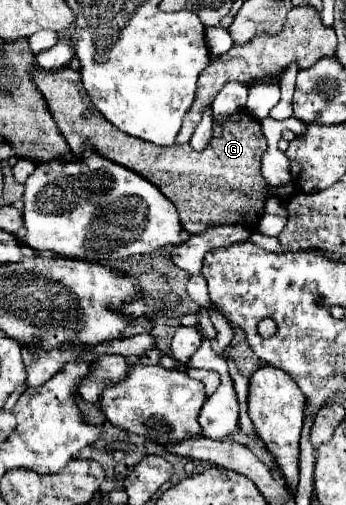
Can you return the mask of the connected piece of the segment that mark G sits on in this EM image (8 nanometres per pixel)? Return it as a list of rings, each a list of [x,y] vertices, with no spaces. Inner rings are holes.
[[[70,66],[60,70],[36,68],[32,72],[32,80],[44,96],[48,110],[76,160],[82,160],[84,146],[90,140],[92,148],[102,154],[102,158],[108,158],[110,162],[116,162],[150,180],[176,206],[180,224],[186,232],[200,234],[208,226],[216,224],[242,224],[252,230],[258,224],[266,204],[266,182],[260,172],[260,162],[268,144],[262,134],[260,120],[248,110],[238,110],[222,124],[214,124],[210,144],[196,152],[190,144],[156,146],[146,140],[136,140],[120,132],[116,126],[110,126],[98,110],[88,108],[80,70]]]

